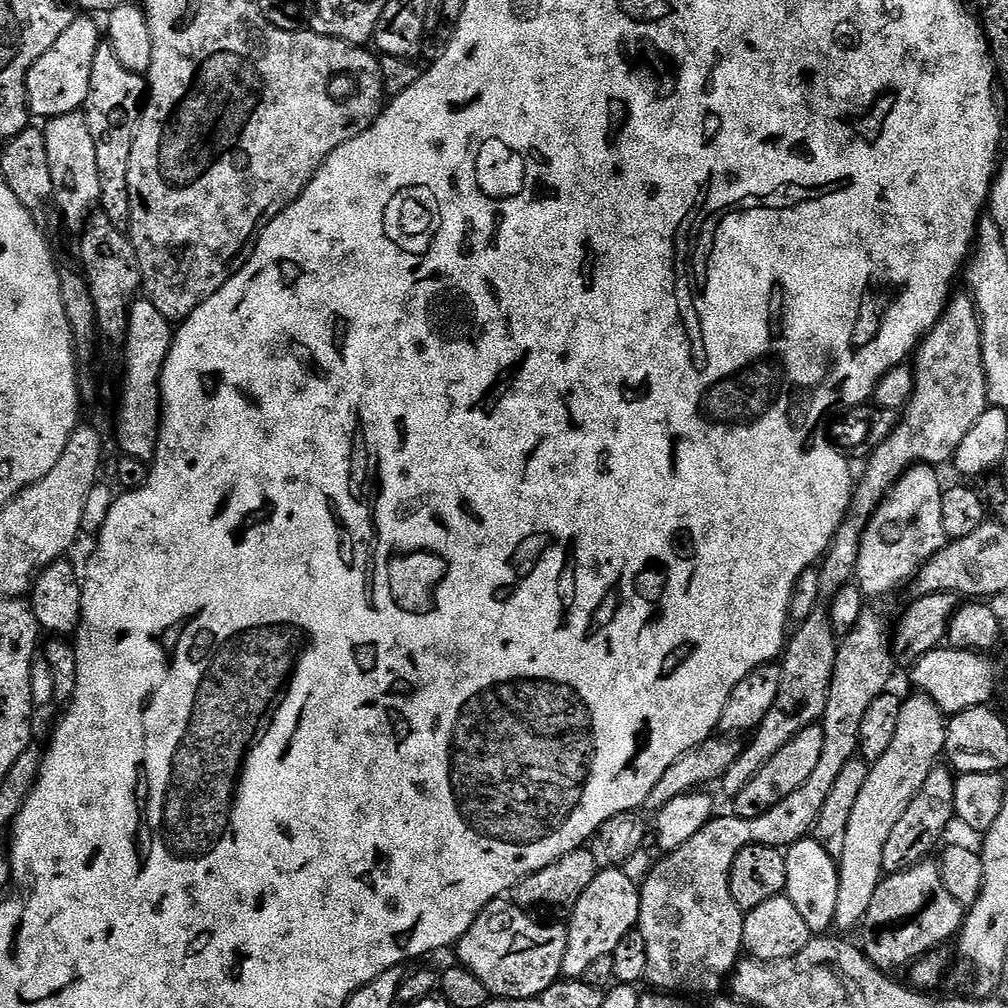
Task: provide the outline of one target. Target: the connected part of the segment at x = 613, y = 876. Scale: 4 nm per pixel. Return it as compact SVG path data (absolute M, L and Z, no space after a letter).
M616 866L608 867L596 873L594 882L586 886L586 894L582 894L582 898L578 898L578 902L572 907L572 921L567 921L566 924L566 958L562 958L560 971L563 979L581 979L597 958L611 956L618 942L622 942L622 938L626 938L626 934L630 934L639 925L640 888L627 877L624 870L614 868Z

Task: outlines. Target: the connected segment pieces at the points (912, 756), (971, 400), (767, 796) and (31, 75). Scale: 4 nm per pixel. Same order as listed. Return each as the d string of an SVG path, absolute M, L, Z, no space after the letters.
M912 694L909 700L905 699L900 705L898 714L898 730L894 734L894 742L890 742L886 754L878 758L876 764L868 769L866 786L862 786L862 794L858 794L858 802L854 802L854 810L850 810L850 826L846 826L846 842L842 842L842 854L838 857L838 867L840 869L840 885L838 886L838 908L834 910L836 919L835 927L841 928L841 933L848 934L851 928L859 929L864 923L866 910L870 910L870 898L874 898L874 890L880 885L882 877L885 875L882 866L882 850L890 838L890 830L898 826L898 818L906 814L906 806L922 790L922 786L933 775L932 767L936 764L936 759L944 756L944 743L946 742L945 713L940 711L940 707L923 694Z
M953 295L940 321L922 337L915 353L912 374L916 379L914 394L902 409L895 430L886 442L871 449L872 457L864 468L864 477L855 481L852 501L843 522L832 539L832 545L818 564L821 601L831 602L838 590L855 577L860 539L876 508L900 476L916 464L941 466L953 459L957 446L970 434L974 422L990 407L988 383L982 362L980 316L971 295Z
M811 724L806 730L790 738L790 742L786 742L786 746L782 746L782 750L778 750L778 754L774 754L774 758L770 758L766 766L762 766L762 770L758 770L756 777L746 782L746 786L731 801L731 811L742 820L758 818L766 814L766 810L778 806L782 798L794 794L794 790L798 790L798 786L802 786L806 778L810 778L818 758L822 758L823 741L824 729L820 724Z
M92 18L73 19L66 30L62 30L62 38L34 62L28 72L28 110L33 117L51 118L81 111L88 95L94 90L92 71L98 67L96 51L102 43L102 28Z

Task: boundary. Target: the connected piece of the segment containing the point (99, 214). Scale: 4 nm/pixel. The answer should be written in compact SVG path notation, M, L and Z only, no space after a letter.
M93 210L88 215L79 236L79 267L90 286L90 298L94 298L99 339L109 340L116 346L123 345L128 339L128 310L142 288L138 254L132 245L132 238L125 229L114 226L114 222L110 222L110 218L103 210Z

